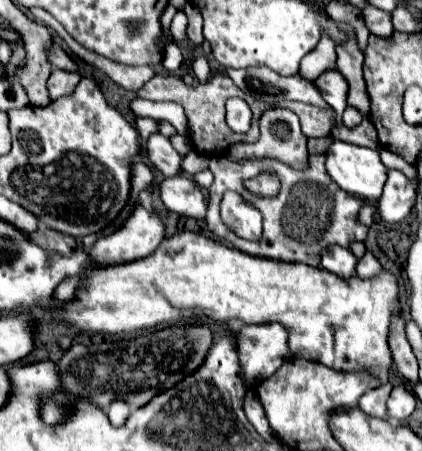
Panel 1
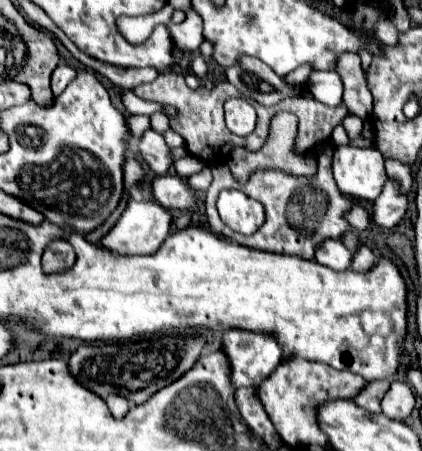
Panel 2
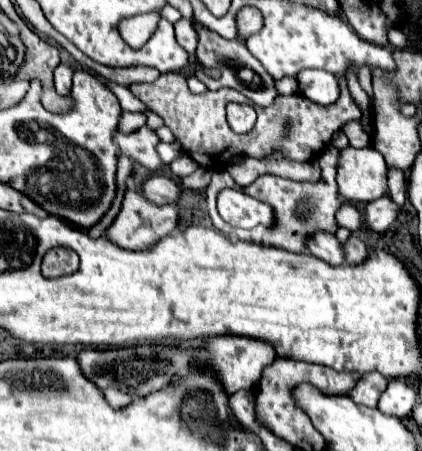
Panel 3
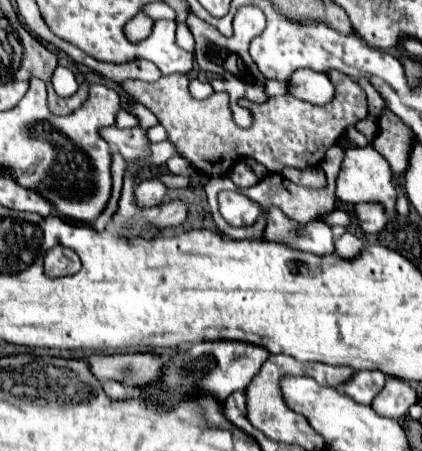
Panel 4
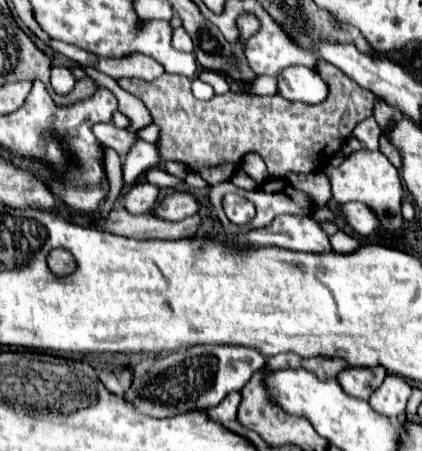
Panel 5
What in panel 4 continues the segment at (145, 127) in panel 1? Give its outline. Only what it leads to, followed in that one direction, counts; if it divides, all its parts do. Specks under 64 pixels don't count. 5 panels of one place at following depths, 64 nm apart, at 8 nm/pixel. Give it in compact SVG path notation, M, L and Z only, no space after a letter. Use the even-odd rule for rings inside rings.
M120 110L116 116L116 126L118 128L134 128L134 126L138 126L138 118L128 110Z

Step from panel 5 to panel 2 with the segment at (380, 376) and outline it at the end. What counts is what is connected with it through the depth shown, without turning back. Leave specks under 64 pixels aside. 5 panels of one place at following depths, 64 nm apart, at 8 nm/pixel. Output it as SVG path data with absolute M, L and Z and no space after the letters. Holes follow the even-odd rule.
M388 380L370 382L368 388L364 388L364 390L354 398L354 402L356 402L358 406L362 406L364 410L368 410L368 412L380 414L380 400L382 400L384 392L388 392L388 388L390 388L390 382L388 382Z

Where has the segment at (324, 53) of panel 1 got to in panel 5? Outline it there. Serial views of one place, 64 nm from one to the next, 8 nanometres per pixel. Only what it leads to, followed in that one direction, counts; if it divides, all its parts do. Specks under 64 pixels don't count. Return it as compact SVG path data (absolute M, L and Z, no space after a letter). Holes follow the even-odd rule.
M260 76L254 86L252 86L254 94L258 96L272 96L272 94L278 94L278 82L276 78L266 78L266 76Z

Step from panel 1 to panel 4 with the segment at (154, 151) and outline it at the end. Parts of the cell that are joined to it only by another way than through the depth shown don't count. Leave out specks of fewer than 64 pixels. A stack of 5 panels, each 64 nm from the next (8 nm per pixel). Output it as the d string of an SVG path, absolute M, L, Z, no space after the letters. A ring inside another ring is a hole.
M110 126L110 128L104 128L100 134L128 162L130 160L146 160L150 156L150 140L148 140L146 130L140 126L128 128L128 130L120 130L116 126Z

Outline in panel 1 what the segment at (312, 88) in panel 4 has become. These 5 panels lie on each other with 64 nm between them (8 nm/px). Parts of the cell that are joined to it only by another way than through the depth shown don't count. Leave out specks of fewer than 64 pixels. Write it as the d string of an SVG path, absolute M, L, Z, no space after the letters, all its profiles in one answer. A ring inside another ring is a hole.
M328 70L328 72L320 74L320 78L316 80L316 88L320 90L322 98L334 108L337 116L340 117L340 121L336 122L342 124L342 114L344 108L348 106L346 104L346 96L348 96L348 82L346 82L346 78L338 70Z

